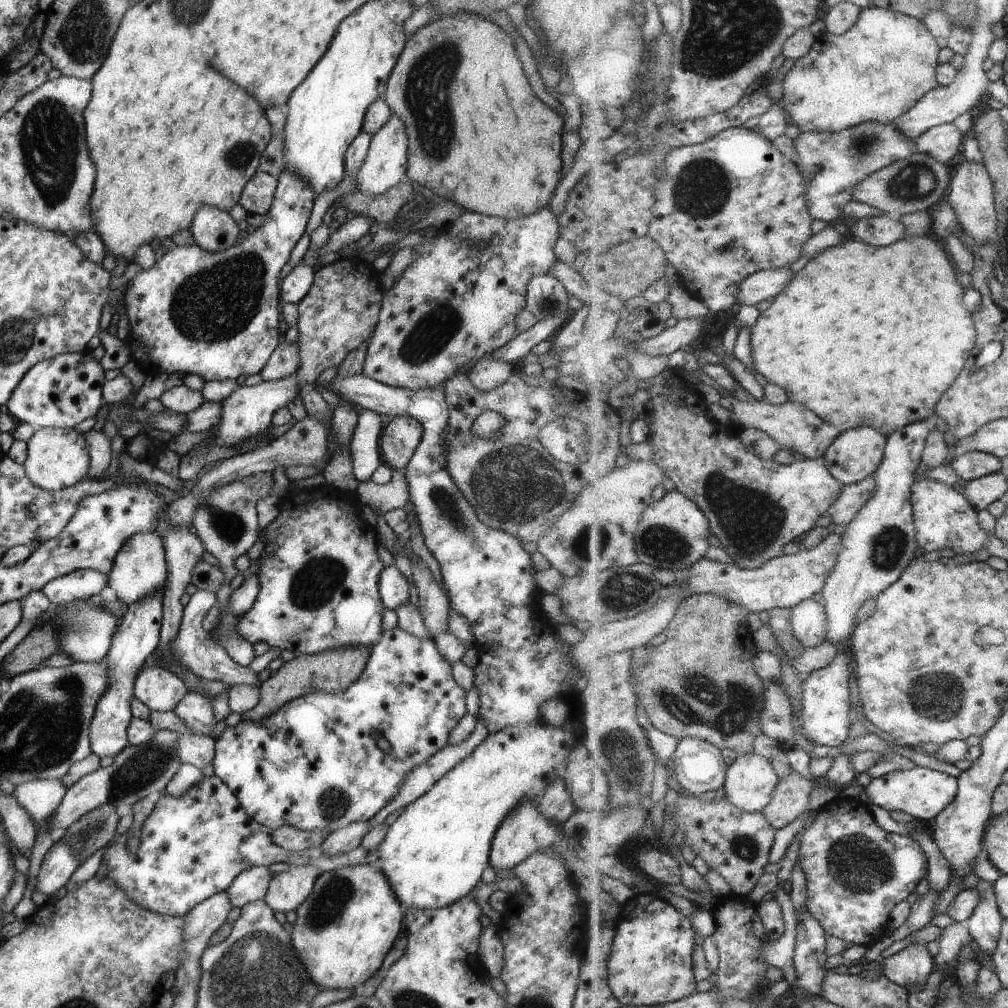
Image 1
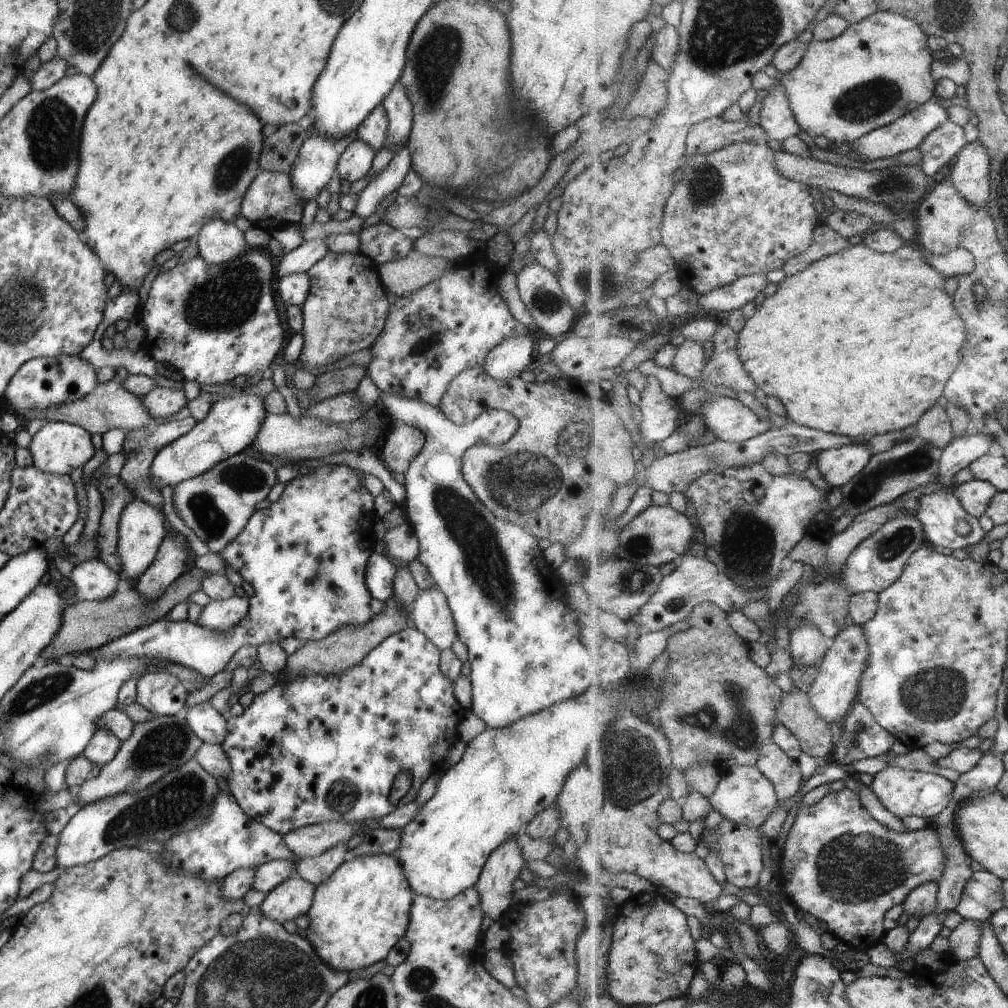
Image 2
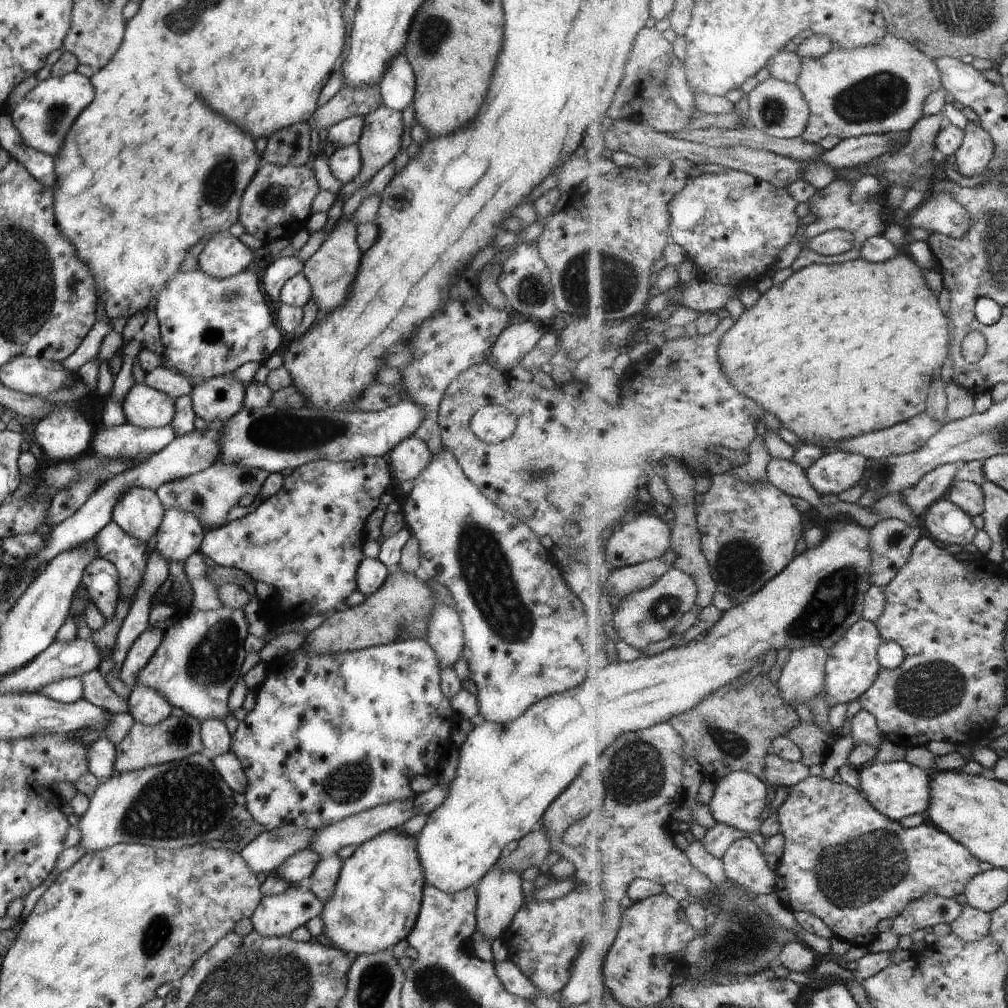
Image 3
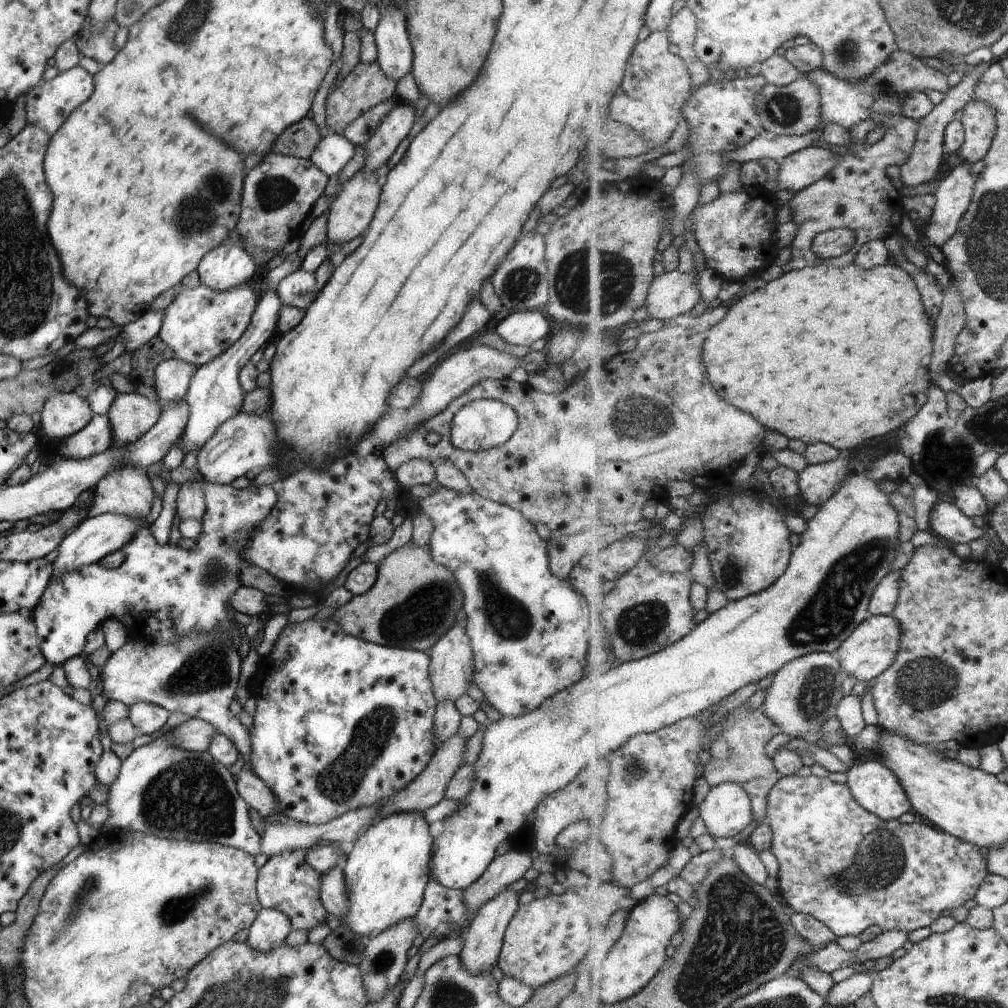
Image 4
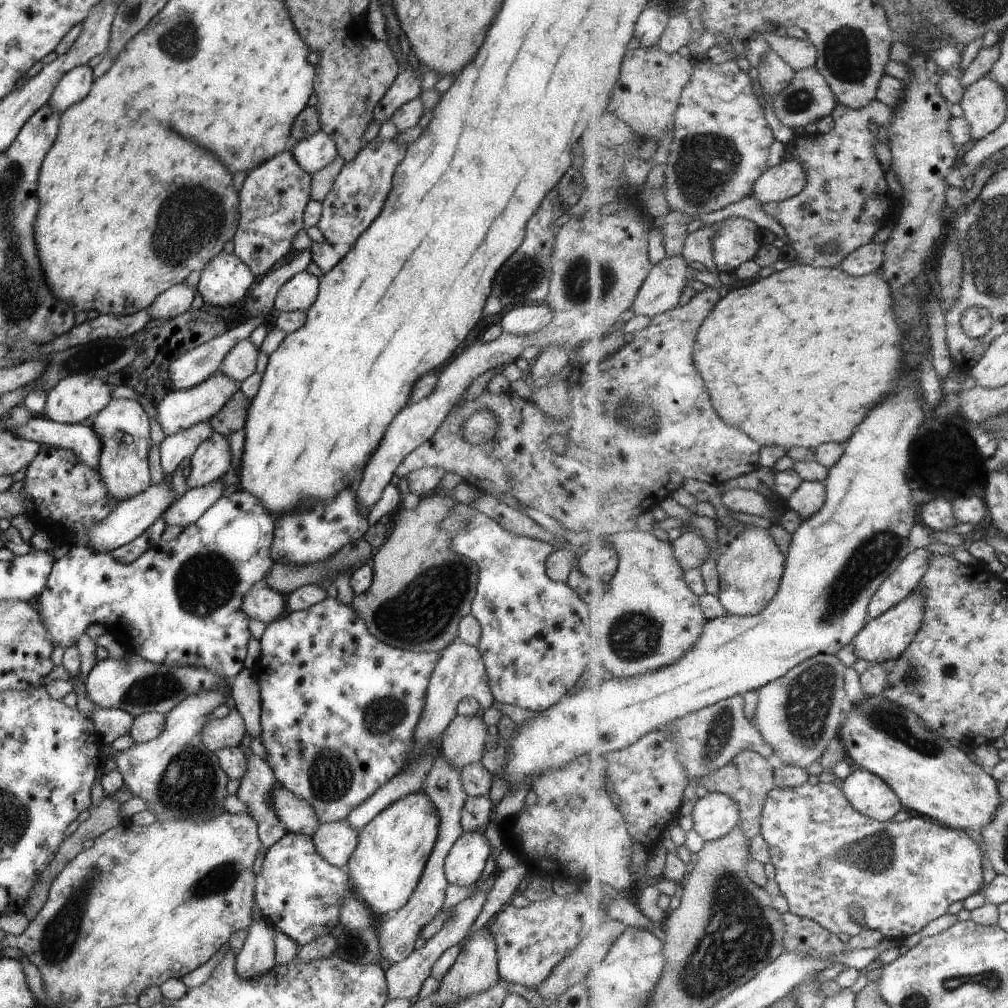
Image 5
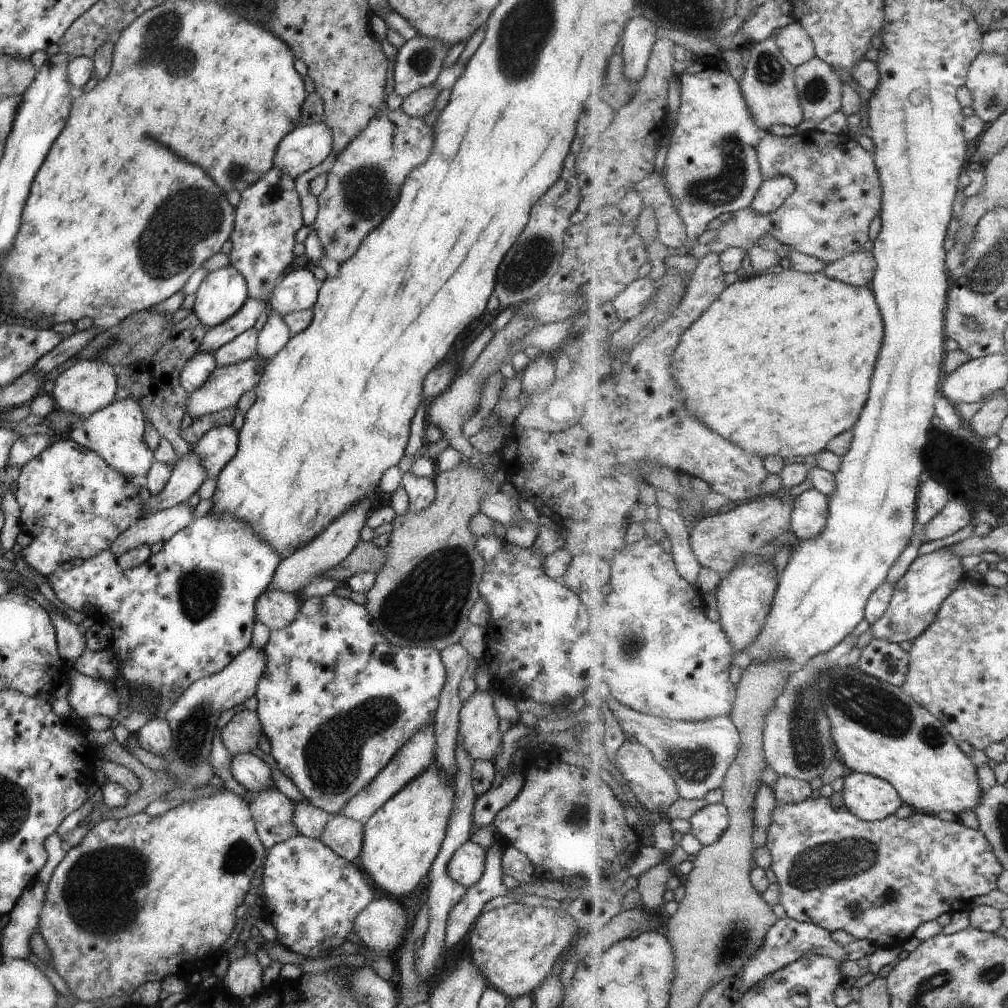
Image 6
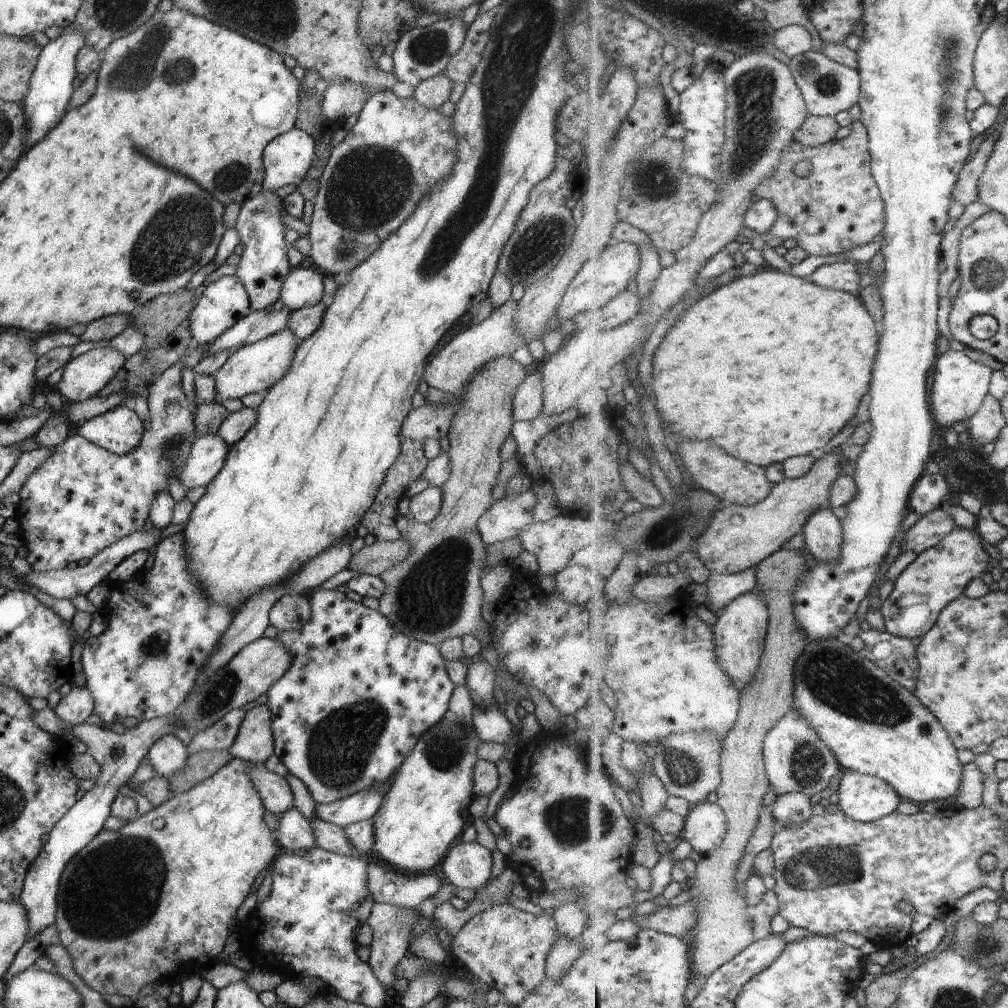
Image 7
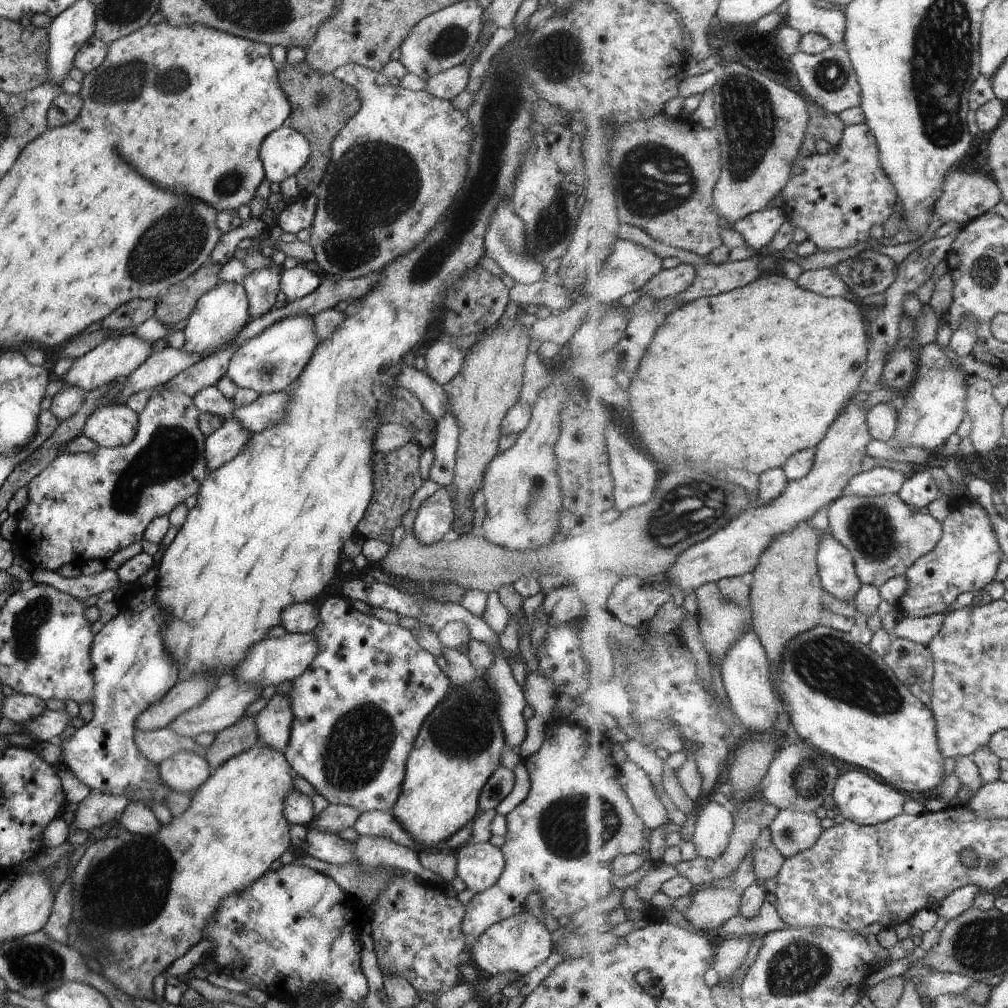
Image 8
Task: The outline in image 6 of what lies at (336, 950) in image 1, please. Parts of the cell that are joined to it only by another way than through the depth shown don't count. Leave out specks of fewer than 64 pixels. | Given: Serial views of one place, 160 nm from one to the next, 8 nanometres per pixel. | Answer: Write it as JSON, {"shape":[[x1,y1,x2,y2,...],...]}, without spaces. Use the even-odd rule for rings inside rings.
{"shape":[[431,761,420,773,399,787,367,820,362,828,362,845,356,863,365,872,378,894,399,900,411,892,429,867,444,839,449,813,453,808,454,790,438,764]]}

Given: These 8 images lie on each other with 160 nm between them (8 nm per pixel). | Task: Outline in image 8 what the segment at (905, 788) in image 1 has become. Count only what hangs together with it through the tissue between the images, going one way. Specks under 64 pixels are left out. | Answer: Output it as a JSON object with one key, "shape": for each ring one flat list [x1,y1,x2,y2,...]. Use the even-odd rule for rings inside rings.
{"shape":[[851,770,843,773,837,781,832,794,835,805,840,809,845,819,858,825,880,825,899,815,902,815,903,804,909,800,909,795,896,789,893,785,873,778,863,770]]}

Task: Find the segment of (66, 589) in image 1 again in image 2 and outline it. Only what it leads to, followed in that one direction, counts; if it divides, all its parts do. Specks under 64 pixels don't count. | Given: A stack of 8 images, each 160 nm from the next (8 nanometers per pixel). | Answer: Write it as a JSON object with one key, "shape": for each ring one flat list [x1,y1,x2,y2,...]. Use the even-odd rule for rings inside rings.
{"shape":[[96,558,77,563,70,572,77,601,104,601,122,586,120,576]]}

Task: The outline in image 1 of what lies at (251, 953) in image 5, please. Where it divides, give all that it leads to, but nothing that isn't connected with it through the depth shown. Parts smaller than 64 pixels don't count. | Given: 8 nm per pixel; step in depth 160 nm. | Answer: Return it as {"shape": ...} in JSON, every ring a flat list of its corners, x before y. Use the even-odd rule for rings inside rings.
{"shape":[[290,865,286,871,273,874,263,900,273,912,295,910,309,896,315,879,321,874,316,868]]}

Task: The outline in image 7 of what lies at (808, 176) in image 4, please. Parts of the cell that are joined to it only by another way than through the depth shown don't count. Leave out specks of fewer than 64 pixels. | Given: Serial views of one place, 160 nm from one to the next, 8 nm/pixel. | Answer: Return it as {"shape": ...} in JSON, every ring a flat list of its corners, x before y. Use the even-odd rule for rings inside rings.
{"shape":[[758,197,745,215,744,226,764,239,773,230,779,217,779,206,773,200]]}

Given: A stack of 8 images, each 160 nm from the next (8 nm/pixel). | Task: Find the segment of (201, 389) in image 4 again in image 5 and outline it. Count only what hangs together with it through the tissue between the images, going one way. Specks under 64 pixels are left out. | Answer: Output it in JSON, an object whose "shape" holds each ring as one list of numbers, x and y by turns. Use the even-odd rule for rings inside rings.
{"shape":[[207,421,191,425,172,435,166,435,159,443,160,467,164,475,171,475,179,462,189,456,195,447,213,432]]}

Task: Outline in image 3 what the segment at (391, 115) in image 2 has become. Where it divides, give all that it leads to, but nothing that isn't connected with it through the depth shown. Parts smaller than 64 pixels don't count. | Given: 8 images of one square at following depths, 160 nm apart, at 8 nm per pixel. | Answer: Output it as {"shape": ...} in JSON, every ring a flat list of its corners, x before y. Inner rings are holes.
{"shape":[[402,50,390,60,378,87,383,107,401,112,412,102,414,74]]}

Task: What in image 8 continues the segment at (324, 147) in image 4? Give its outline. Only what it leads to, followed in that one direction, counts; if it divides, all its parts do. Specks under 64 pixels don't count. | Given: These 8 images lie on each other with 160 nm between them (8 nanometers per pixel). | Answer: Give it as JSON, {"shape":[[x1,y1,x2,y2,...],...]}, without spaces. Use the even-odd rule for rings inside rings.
{"shape":[[287,123,279,125,265,136,259,147,264,177,279,184,305,164,309,153,308,140,300,132]]}

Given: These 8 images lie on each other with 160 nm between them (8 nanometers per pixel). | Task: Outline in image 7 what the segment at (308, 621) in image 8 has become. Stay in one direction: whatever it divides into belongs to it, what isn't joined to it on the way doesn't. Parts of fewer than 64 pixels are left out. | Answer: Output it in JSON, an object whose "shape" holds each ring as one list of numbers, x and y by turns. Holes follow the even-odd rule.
{"shape":[[299,594,281,595,268,612,268,624,278,631,294,631,310,619,308,600]]}

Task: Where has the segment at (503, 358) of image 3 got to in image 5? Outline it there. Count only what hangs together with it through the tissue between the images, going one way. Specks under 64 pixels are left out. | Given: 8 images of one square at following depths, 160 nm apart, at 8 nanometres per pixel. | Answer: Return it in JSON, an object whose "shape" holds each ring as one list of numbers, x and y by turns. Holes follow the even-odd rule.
{"shape":[[545,302,525,303,503,314,498,323,503,333,524,335,543,328,552,316,553,311]]}

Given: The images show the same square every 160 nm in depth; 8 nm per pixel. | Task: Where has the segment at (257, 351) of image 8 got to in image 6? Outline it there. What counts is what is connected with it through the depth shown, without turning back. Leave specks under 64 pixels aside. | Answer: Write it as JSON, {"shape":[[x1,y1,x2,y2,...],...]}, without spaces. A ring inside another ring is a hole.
{"shape":[[255,352,244,361,216,366,197,390,188,393,184,412,188,412,193,420,204,414,235,407,241,395,258,383,261,373,255,368,260,360,267,362]]}

